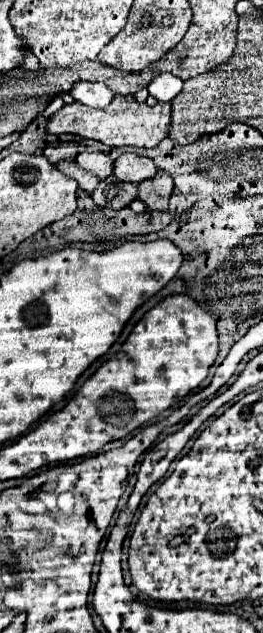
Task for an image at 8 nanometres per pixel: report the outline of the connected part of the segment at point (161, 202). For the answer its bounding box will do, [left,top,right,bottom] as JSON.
[137,171,173,211]

